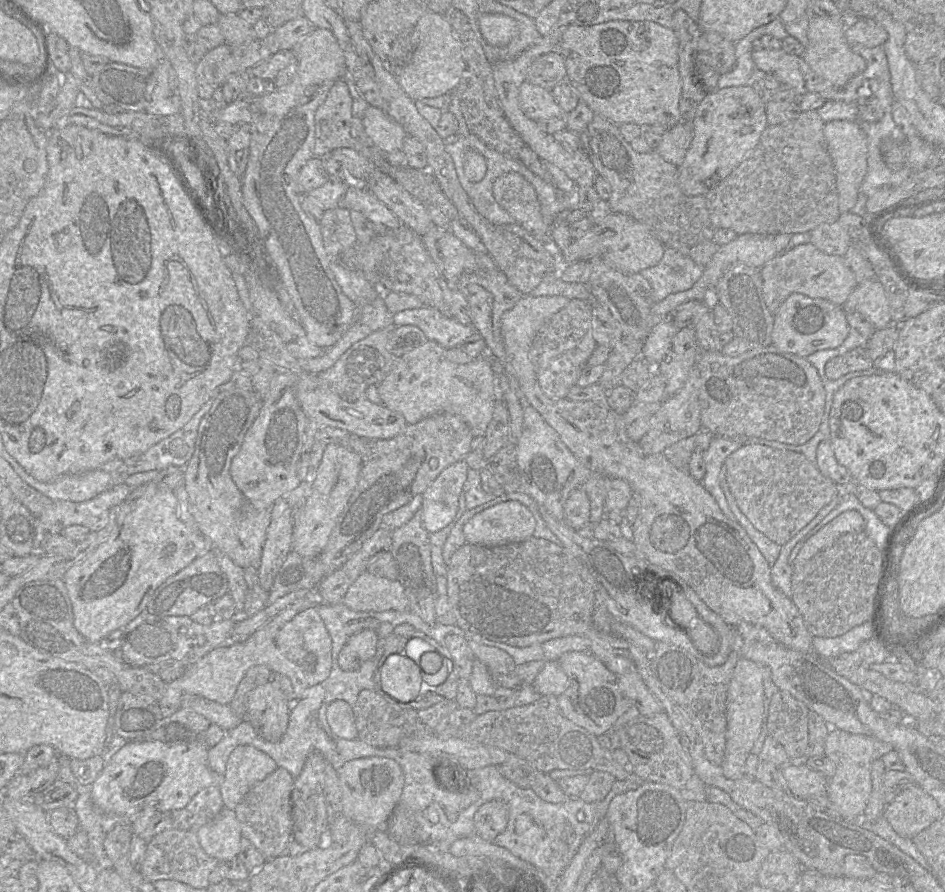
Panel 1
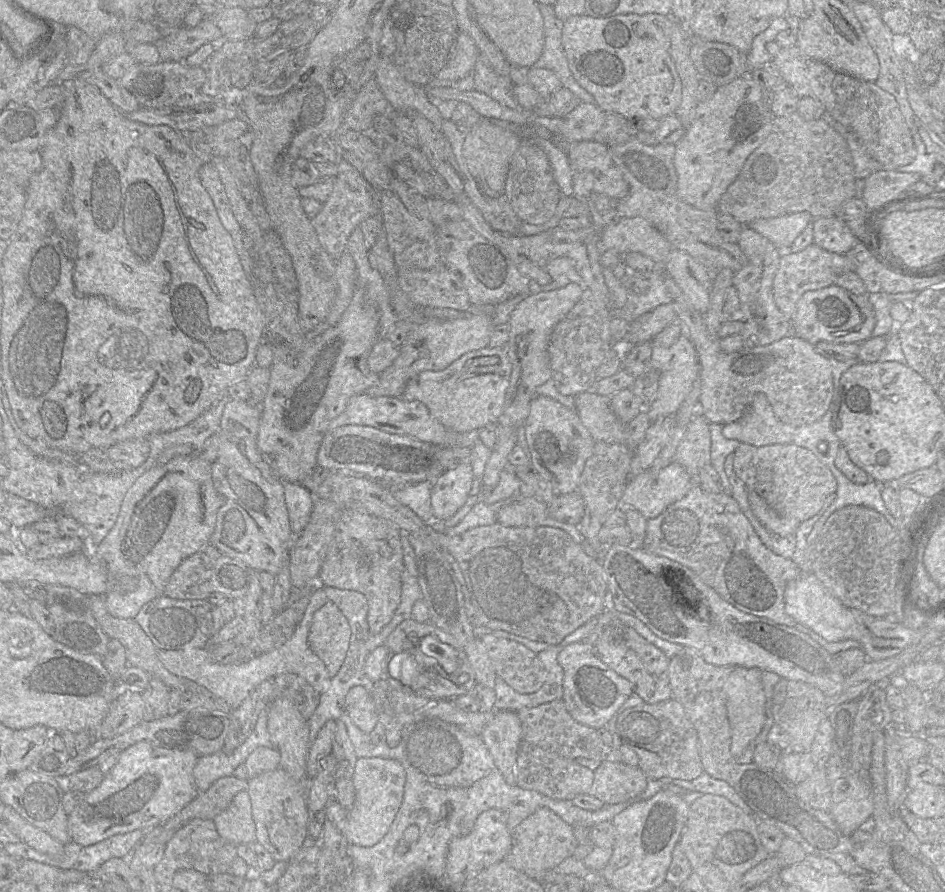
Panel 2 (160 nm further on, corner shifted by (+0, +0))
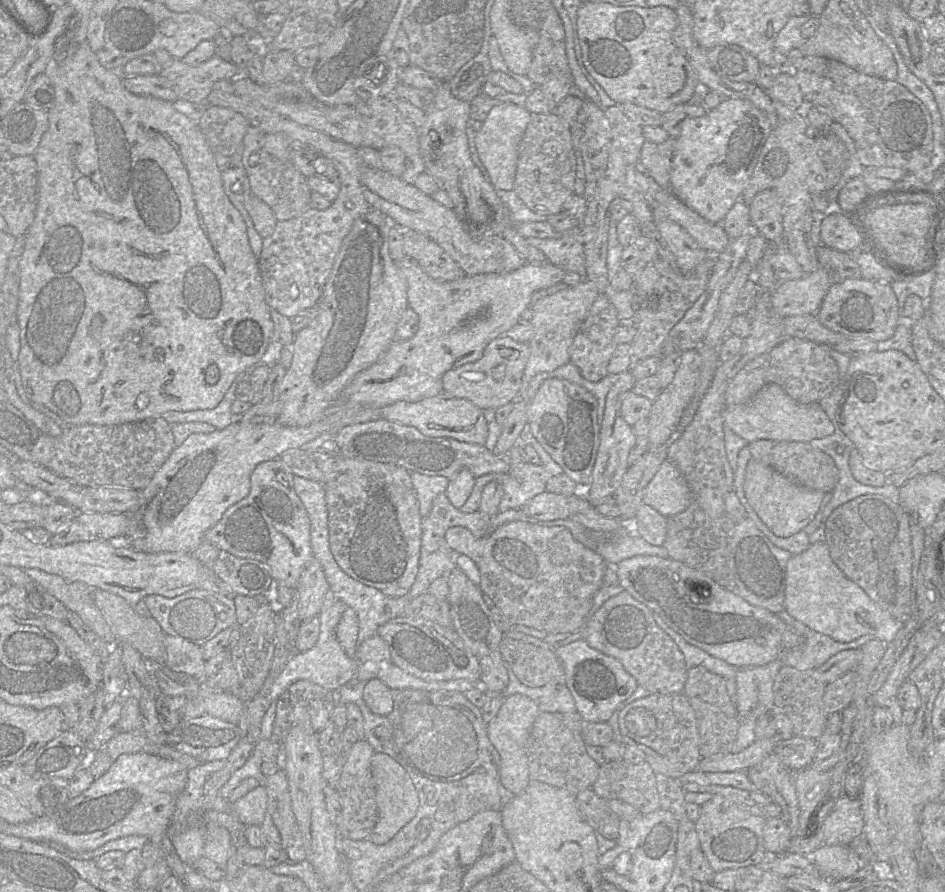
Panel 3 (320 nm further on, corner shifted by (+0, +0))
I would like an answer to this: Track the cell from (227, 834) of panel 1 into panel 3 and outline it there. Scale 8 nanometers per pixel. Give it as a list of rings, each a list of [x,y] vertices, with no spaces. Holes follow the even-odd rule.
[[[258,786],[230,805],[237,818],[246,826],[260,825],[267,810],[267,791]]]

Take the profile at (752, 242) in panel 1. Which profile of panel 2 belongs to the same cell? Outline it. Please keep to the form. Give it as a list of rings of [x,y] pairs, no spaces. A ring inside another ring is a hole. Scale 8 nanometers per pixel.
[[[804,211],[774,218],[759,218],[751,221],[747,226],[784,252],[812,220],[814,218],[811,214]]]

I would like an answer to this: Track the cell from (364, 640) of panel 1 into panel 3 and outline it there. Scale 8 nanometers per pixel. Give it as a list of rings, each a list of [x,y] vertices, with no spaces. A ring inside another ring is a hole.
[[[339,460],[338,476],[325,485],[330,550],[341,569],[386,596],[405,595],[415,582],[422,517],[411,473],[391,463]]]

